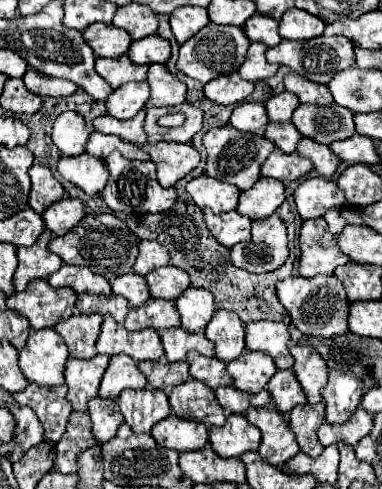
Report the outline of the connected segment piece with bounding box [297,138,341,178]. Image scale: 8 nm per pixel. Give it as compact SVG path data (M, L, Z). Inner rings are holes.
M301 138L299 146L297 146L297 152L299 152L303 158L311 160L311 162L313 162L313 168L315 168L321 176L325 176L325 178L333 178L333 174L335 174L337 168L339 168L339 162L341 162L341 160L329 150L329 146L319 144L319 142L315 142L315 140L309 140L309 138Z

